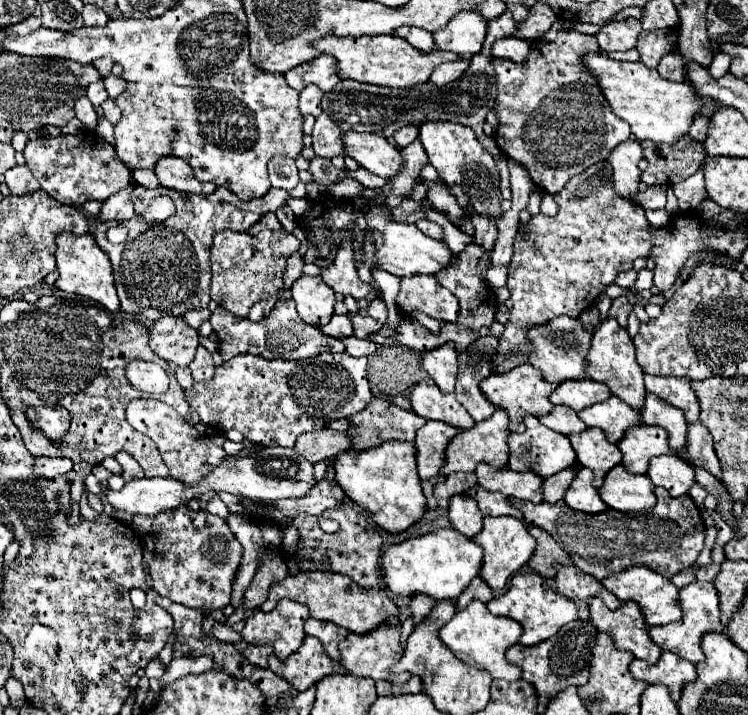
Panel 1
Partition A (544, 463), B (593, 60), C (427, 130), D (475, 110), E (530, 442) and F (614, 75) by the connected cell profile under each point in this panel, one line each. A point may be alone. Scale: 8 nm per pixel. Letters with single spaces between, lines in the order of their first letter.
A E
B F
C
D

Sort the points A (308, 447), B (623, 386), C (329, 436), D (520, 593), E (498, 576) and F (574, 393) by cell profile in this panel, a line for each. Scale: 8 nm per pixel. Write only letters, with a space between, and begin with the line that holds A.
A C
B
D
E
F

